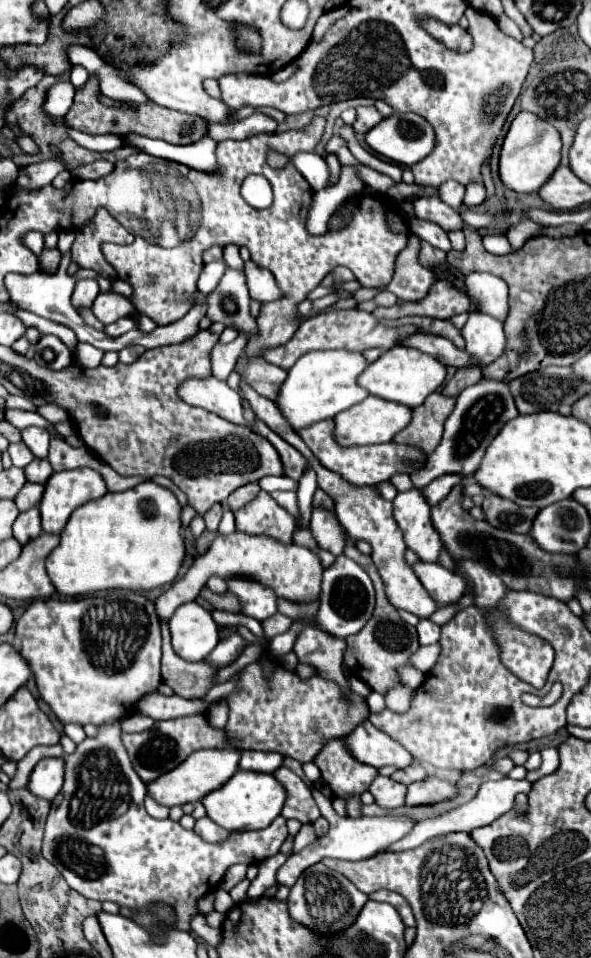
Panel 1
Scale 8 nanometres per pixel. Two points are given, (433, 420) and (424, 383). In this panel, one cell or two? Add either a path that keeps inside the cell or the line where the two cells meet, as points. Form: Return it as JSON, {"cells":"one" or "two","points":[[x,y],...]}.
{"cells":"two","points":[[412,410],[415,409],[415,407],[420,407],[425,402],[425,399],[429,395],[431,395],[431,393],[434,393],[436,390],[441,389]]}

